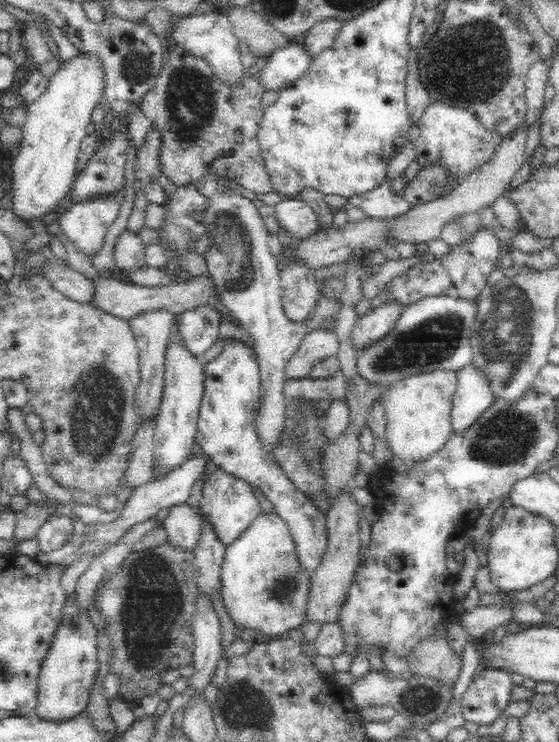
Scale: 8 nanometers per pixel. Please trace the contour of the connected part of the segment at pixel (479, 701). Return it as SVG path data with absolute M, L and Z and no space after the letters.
M481 668L466 688L460 708L466 721L492 725L512 702L514 683L502 668Z

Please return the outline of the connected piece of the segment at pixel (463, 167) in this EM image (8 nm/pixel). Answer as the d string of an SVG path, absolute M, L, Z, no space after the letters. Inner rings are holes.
M441 102L430 103L420 119L419 127L420 136L415 141L415 153L420 170L437 166L447 178L456 181L470 176L478 166L490 162L502 140L499 134L487 131L474 115Z

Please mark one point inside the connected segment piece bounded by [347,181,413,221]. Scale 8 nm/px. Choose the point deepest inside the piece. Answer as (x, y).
(382, 203)

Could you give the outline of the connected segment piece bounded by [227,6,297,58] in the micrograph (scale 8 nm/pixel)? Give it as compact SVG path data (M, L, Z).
M245 6L230 8L227 15L239 43L246 44L250 53L258 58L269 57L280 48L297 41L278 32L270 23Z

